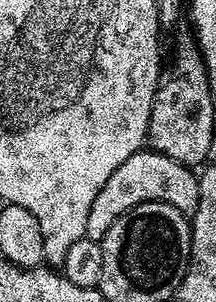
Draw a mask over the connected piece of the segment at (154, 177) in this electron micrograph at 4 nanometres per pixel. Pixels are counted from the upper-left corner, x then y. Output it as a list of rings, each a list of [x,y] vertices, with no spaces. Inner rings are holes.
[[[144,149],[133,153],[129,161],[125,161],[113,172],[113,177],[105,181],[101,193],[93,200],[93,209],[89,209],[86,238],[101,241],[113,225],[118,215],[124,215],[142,203],[157,201],[165,205],[173,205],[185,216],[192,216],[197,209],[197,189],[199,188],[198,174],[192,168],[173,161],[173,157],[165,157],[161,153]]]

